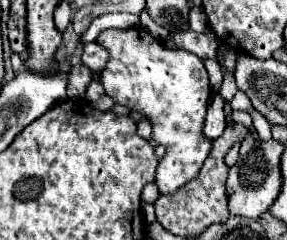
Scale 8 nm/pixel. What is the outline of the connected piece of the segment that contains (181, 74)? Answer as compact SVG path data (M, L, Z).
M107 29L97 37L105 45L109 61L99 75L105 93L119 105L131 111L145 113L153 125L153 141L167 147L165 167L157 167L155 183L161 193L173 193L187 181L197 177L205 157L211 151L211 141L201 135L205 111L209 103L209 77L203 61L183 49L171 51L155 41L145 29Z

